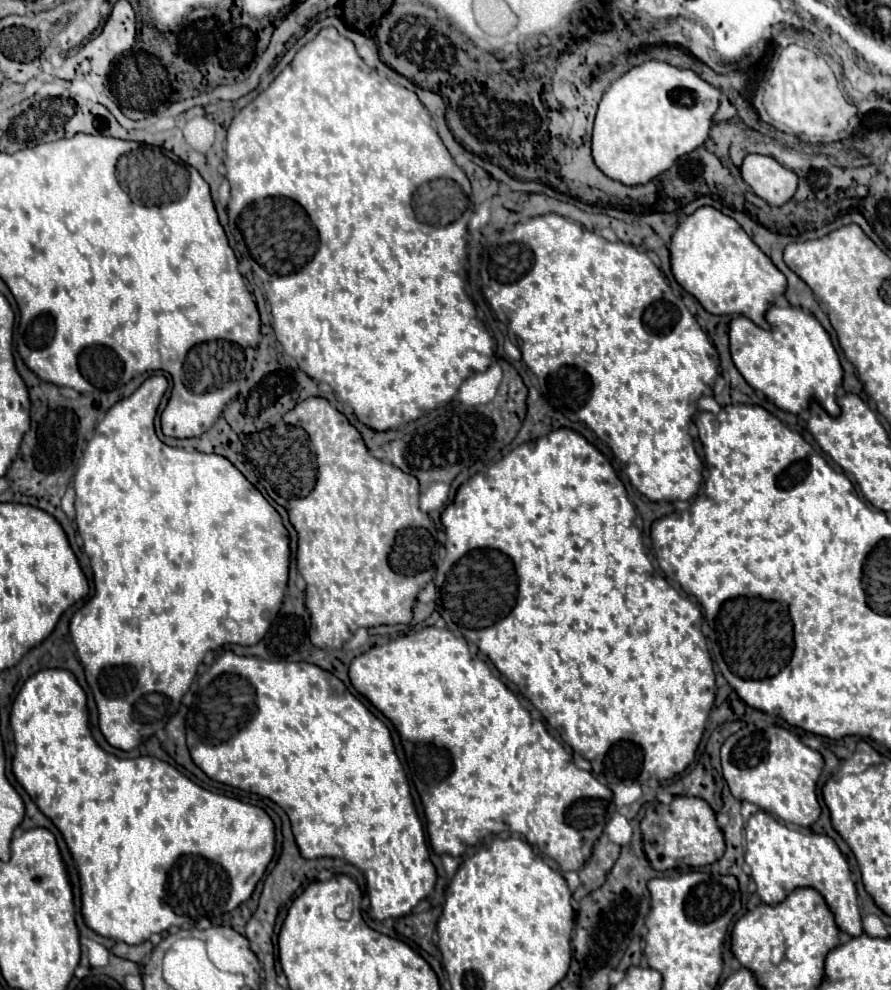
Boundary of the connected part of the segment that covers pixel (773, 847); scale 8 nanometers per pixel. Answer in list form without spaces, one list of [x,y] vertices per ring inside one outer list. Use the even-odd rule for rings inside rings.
[[[758,811],[746,823],[746,863],[750,867],[750,877],[756,883],[756,893],[766,905],[778,905],[792,889],[812,887],[826,899],[836,925],[842,933],[850,937],[862,935],[860,909],[856,915],[856,887],[850,877],[848,863],[834,839],[828,835],[800,833],[796,829],[778,823],[770,813]]]

